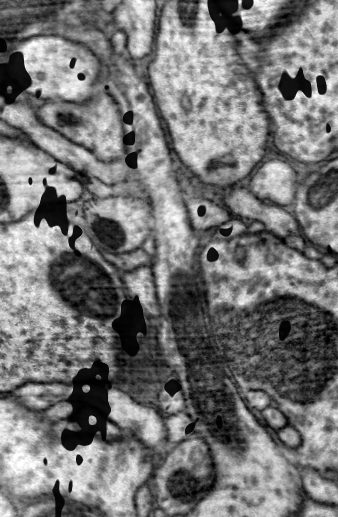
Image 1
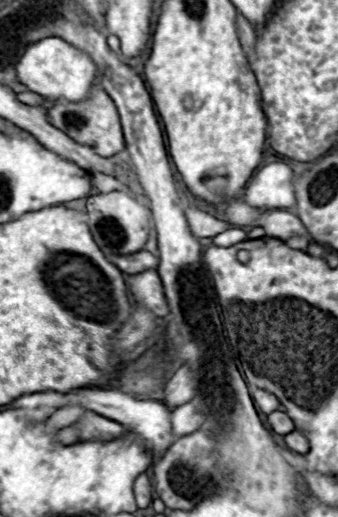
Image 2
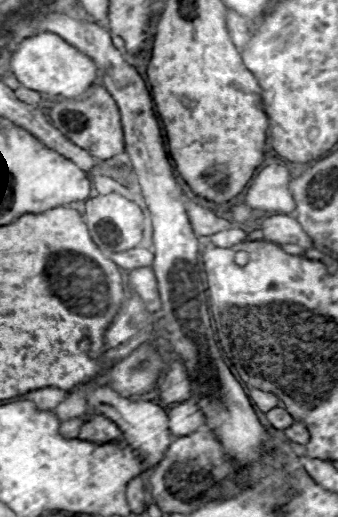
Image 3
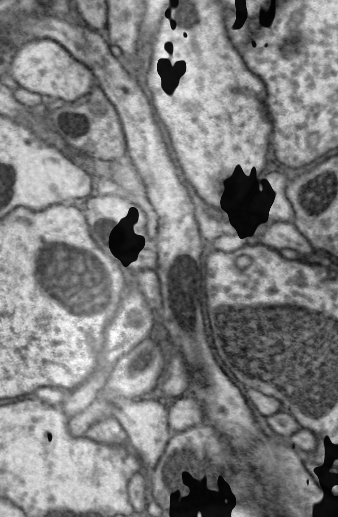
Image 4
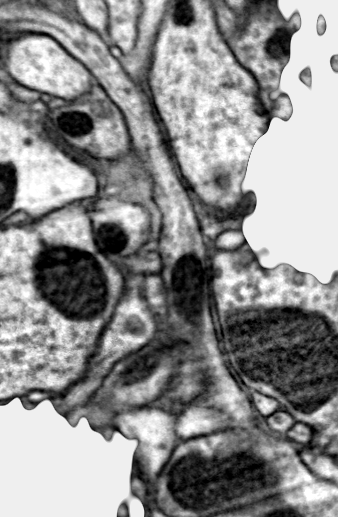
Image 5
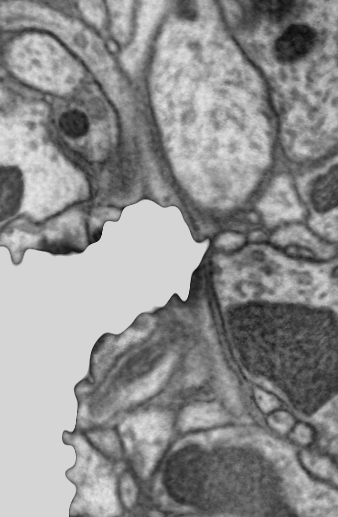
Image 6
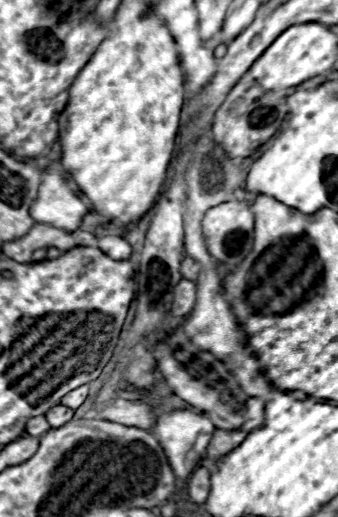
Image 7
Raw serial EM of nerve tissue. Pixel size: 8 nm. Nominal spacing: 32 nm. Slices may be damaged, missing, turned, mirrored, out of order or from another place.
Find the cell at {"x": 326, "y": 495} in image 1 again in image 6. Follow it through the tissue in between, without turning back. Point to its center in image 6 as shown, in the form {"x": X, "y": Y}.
{"x": 321, "y": 467}

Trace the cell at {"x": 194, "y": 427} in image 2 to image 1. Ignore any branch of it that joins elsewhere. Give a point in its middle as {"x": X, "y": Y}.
{"x": 179, "y": 427}

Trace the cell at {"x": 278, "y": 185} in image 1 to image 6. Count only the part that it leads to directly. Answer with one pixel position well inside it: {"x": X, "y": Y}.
{"x": 279, "y": 205}

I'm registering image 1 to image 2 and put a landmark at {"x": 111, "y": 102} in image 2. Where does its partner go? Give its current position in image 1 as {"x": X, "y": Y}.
{"x": 113, "y": 103}

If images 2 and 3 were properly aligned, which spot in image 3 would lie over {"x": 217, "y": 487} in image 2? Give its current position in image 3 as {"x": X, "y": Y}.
{"x": 218, "y": 487}

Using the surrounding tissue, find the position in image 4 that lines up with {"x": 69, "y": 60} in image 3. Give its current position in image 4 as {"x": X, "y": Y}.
{"x": 69, "y": 66}

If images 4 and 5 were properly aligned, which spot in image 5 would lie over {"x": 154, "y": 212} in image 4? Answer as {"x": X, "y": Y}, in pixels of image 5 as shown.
{"x": 158, "y": 210}

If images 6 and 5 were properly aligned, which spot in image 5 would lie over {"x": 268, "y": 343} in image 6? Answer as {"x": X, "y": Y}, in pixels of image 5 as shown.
{"x": 265, "y": 349}

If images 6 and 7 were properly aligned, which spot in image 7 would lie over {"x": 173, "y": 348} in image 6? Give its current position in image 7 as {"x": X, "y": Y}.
{"x": 167, "y": 353}

